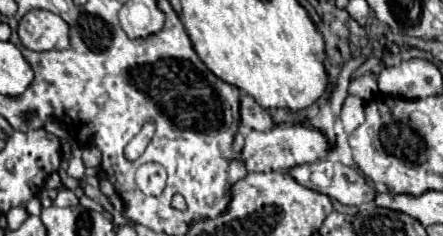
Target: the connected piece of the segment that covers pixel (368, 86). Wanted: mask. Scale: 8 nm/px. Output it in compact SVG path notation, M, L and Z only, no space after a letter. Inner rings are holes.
M366 75L366 77L358 77L358 79L352 79L350 83L350 89L348 89L352 95L360 97L362 101L368 101L372 99L376 93L380 93L378 89L378 83L372 75Z

